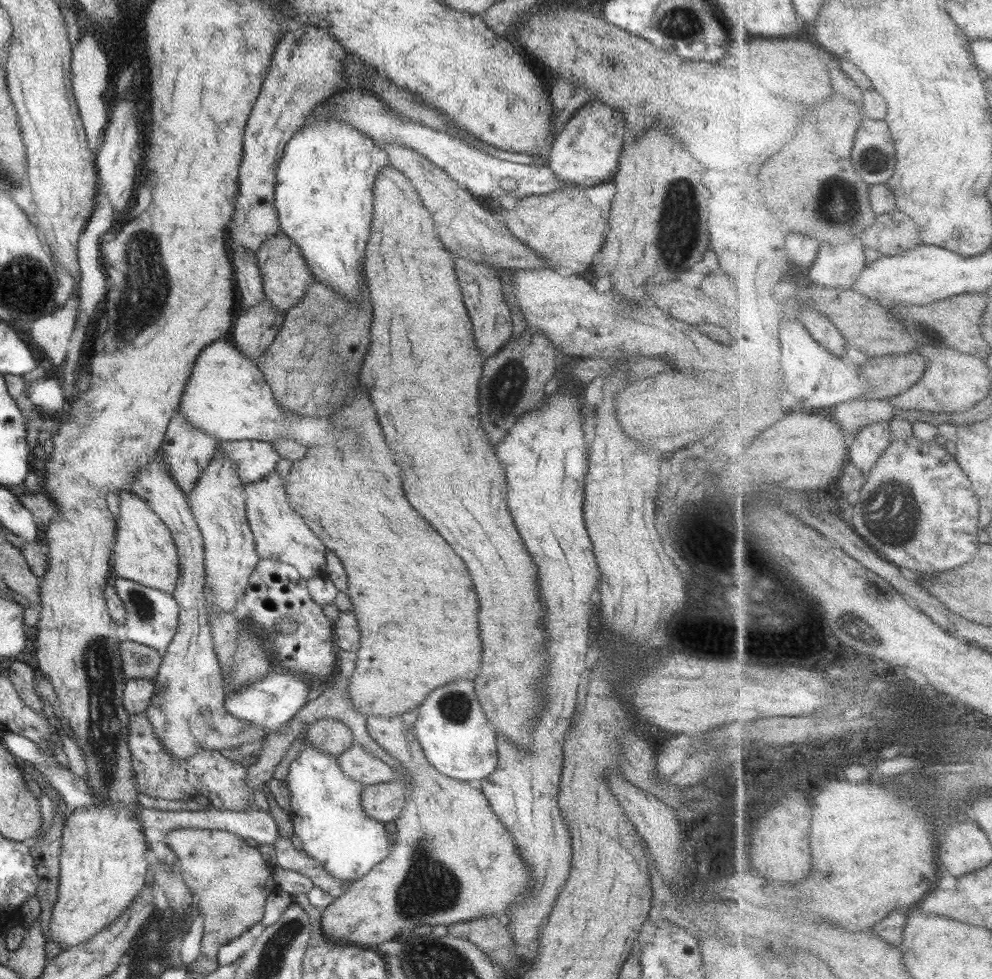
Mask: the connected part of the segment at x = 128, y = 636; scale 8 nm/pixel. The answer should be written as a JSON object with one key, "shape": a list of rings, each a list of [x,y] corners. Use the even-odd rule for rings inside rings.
{"shape":[[[112,578],[111,583],[122,599],[127,615],[125,623],[118,627],[117,636],[122,641],[134,641],[165,652],[173,639],[179,623],[179,606],[169,592],[158,590],[127,578]]]}

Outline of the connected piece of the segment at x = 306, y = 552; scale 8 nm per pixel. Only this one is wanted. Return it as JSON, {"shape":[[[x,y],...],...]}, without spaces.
{"shape":[[[274,470],[264,480],[248,482],[243,486],[246,518],[256,540],[256,552],[261,559],[268,558],[293,566],[302,578],[323,576],[327,549],[320,537],[308,528],[298,511],[289,505],[284,481],[285,477]]]}

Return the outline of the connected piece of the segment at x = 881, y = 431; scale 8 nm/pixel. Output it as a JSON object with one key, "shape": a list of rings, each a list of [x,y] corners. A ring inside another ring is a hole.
{"shape":[[[890,420],[871,424],[852,438],[850,461],[870,474],[893,441]]]}

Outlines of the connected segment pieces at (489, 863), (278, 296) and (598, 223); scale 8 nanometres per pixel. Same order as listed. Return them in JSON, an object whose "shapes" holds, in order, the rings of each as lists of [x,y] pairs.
{"shapes":[[[[372,714],[366,718],[365,722],[367,723],[367,731],[373,740],[376,740],[376,743],[386,750],[388,755],[391,755],[392,758],[398,760],[402,767],[406,769],[406,774],[403,775],[399,772],[399,777],[400,779],[409,778],[410,784],[408,784],[408,789],[410,789],[410,792],[408,792],[408,798],[406,798],[401,816],[393,821],[394,825],[396,825],[396,839],[391,846],[390,854],[384,858],[381,863],[373,866],[372,870],[368,871],[368,874],[353,881],[343,896],[337,897],[330,906],[322,910],[321,929],[323,930],[323,936],[332,942],[340,942],[341,944],[356,945],[370,949],[380,946],[383,942],[390,941],[391,938],[398,936],[404,931],[412,931],[414,927],[420,923],[430,924],[432,927],[437,924],[448,926],[449,924],[483,917],[484,915],[498,915],[503,918],[503,921],[505,920],[504,918],[508,918],[509,920],[510,909],[516,903],[526,902],[526,898],[532,894],[532,888],[534,888],[533,876],[531,876],[531,872],[529,872],[527,864],[522,860],[520,853],[517,852],[512,835],[508,833],[508,829],[500,823],[497,814],[490,808],[488,800],[482,795],[480,790],[472,788],[468,781],[458,781],[454,780],[454,778],[448,778],[444,776],[444,774],[438,772],[436,768],[433,768],[431,764],[428,763],[422,748],[420,748],[420,744],[418,744],[418,741],[413,734],[413,728],[411,729],[405,723],[405,720],[401,715],[386,718],[382,716],[374,716]]],[[[283,232],[271,235],[268,240],[255,252],[258,260],[258,269],[262,275],[262,287],[265,298],[272,305],[272,309],[286,312],[290,311],[304,297],[306,290],[315,281],[314,275],[310,273],[306,261],[302,258],[300,249],[297,248],[288,236]]],[[[395,142],[383,147],[387,152],[390,165],[402,171],[406,178],[412,181],[424,206],[432,214],[438,239],[453,256],[463,256],[464,259],[474,261],[474,263],[483,263],[500,270],[544,268],[544,270],[583,272],[586,268],[594,266],[598,252],[605,242],[604,234],[609,229],[606,224],[606,216],[604,216],[604,214],[608,214],[608,210],[604,212],[602,208],[590,201],[590,198],[584,193],[587,187],[571,185],[569,188],[555,190],[552,194],[536,194],[517,199],[513,201],[507,212],[498,215],[484,206],[483,199],[475,197],[449,174],[446,174],[415,150],[400,146]]]]}

